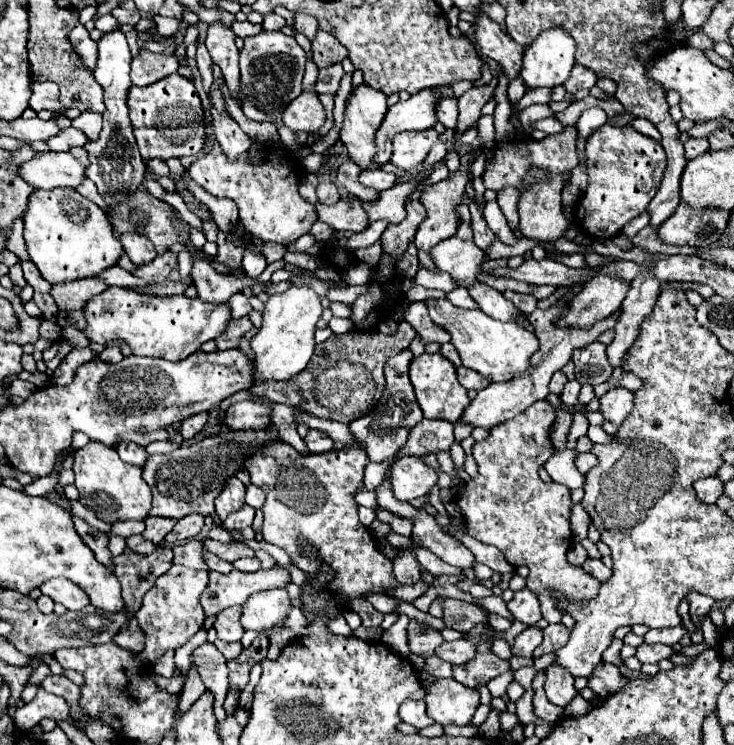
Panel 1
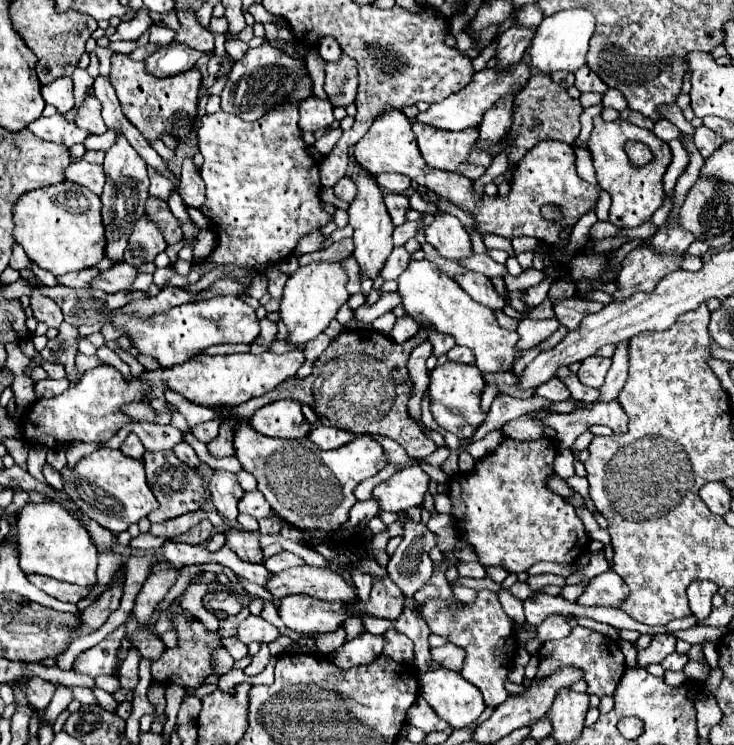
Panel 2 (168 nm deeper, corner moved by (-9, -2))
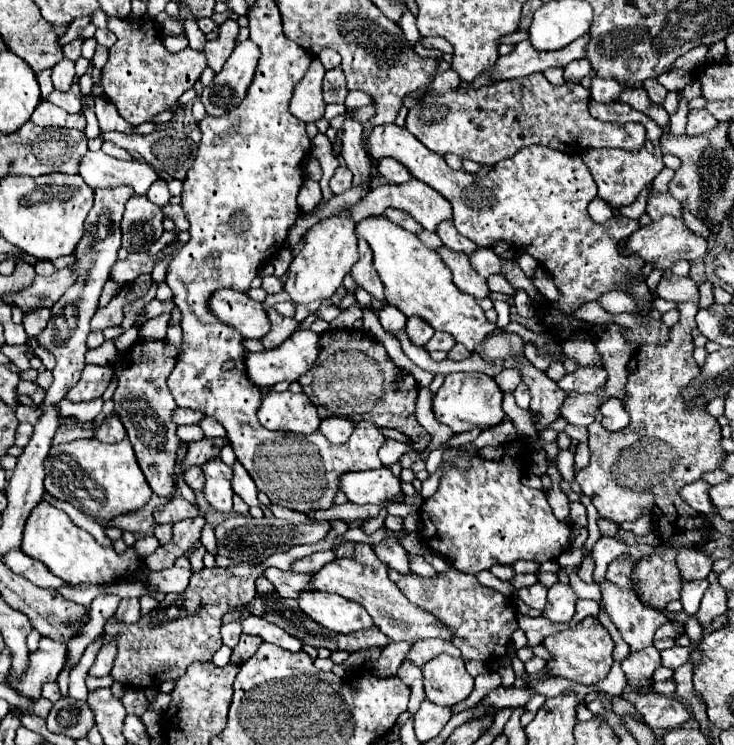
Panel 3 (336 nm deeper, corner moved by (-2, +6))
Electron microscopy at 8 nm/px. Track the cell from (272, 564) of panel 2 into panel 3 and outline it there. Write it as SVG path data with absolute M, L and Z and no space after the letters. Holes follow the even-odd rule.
M319 551L319 553L313 553L313 555L305 557L305 559L295 561L293 571L297 571L297 573L315 573L317 569L331 563L333 559L337 559L337 555L333 551Z

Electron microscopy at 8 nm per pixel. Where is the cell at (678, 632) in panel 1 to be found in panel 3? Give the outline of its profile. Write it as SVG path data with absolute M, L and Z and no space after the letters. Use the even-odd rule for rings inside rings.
M647 647L645 651L639 651L637 655L629 655L623 663L621 669L627 677L627 683L633 687L645 687L653 683L653 671L661 665L659 651L655 647Z

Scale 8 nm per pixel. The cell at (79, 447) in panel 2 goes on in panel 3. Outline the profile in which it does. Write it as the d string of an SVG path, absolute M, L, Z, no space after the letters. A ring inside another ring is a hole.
M179 409L177 413L173 413L173 419L177 419L177 425L197 425L203 417L205 413L195 409Z

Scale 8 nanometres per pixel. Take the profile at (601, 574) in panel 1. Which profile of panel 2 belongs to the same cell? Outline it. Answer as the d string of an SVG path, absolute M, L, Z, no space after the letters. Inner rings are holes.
M608 569L604 573L596 575L588 583L584 593L578 597L578 603L616 607L616 603L620 603L620 599L624 599L624 595L628 595L628 585L624 583L624 579L618 573Z

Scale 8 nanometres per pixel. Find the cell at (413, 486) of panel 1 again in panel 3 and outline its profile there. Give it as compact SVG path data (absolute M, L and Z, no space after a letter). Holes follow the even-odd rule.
M389 467L373 471L347 471L339 477L339 491L345 493L347 501L357 505L383 505L389 497L401 493L401 483Z

